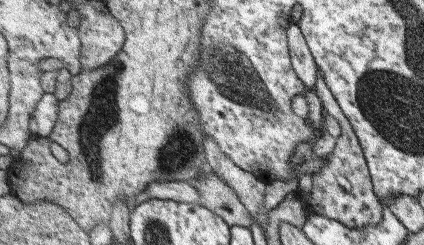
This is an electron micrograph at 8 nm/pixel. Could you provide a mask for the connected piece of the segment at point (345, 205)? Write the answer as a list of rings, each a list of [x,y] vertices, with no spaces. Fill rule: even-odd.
[[[318,73],[318,82],[313,91],[322,99],[324,113],[331,115],[339,123],[341,134],[336,137],[336,142],[331,154],[323,157],[324,166],[320,171],[313,173],[314,189],[311,193],[300,193],[301,199],[308,207],[308,213],[319,214],[329,219],[338,221],[345,227],[365,227],[377,225],[382,221],[383,207],[375,195],[369,169],[366,166],[362,148],[354,134],[349,120],[342,114],[338,103],[334,100],[330,88],[323,81],[323,74]]]

